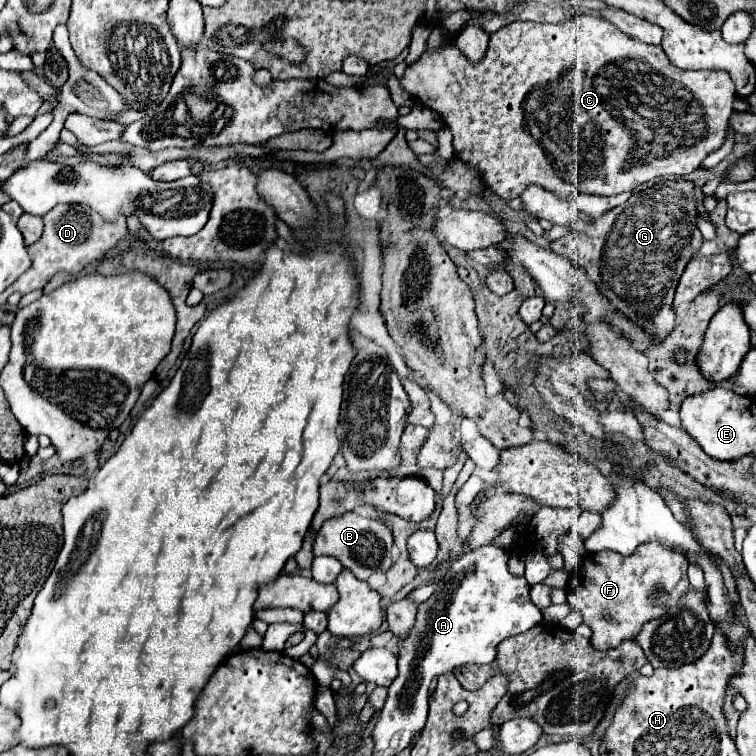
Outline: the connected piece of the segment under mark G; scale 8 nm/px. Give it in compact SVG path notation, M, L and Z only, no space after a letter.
M676 178L658 182L652 188L632 194L624 204L608 210L596 220L580 212L580 220L572 226L572 234L568 234L562 244L576 244L576 266L584 266L584 270L588 270L592 282L600 286L600 292L612 302L612 306L616 306L616 310L628 314L632 322L648 326L648 330L652 330L652 334L656 334L658 338L664 338L674 328L676 320L676 314L672 310L674 290L686 264L700 250L702 242L704 240L698 230L696 186L690 180Z

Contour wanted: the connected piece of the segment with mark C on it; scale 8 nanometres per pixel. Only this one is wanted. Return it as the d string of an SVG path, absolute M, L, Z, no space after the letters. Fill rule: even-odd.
M590 14L572 16L564 24L512 22L504 28L500 28L498 32L490 34L488 52L486 52L484 60L480 60L478 64L468 62L456 46L444 46L438 52L424 52L418 62L414 62L406 68L404 76L400 78L400 86L402 86L402 90L406 90L414 98L418 98L420 104L442 114L444 123L453 136L454 156L460 162L464 162L466 166L474 168L478 172L478 176L482 178L482 182L492 192L496 192L500 198L504 198L506 202L514 200L520 194L520 190L528 184L538 184L538 186L550 190L552 194L556 194L558 198L562 198L566 202L574 202L574 192L612 196L612 194L628 192L628 190L632 190L644 182L650 182L654 178L660 178L660 176L690 174L704 162L704 158L710 152L714 152L722 146L722 140L726 136L728 118L734 112L734 100L736 100L734 82L728 78L728 74L714 72L714 70L712 72L682 70L668 60L662 46L652 46L652 44L644 44L640 40L632 40L614 24L606 22L604 18L590 16Z

